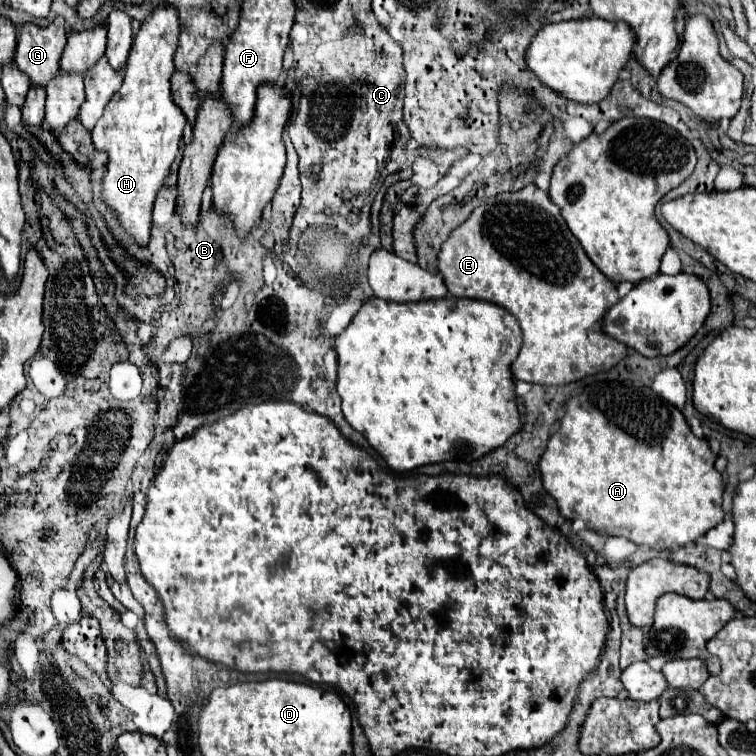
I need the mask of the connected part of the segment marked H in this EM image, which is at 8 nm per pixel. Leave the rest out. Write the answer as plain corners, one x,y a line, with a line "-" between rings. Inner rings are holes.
159,5
141,25
133,39
133,49
129,53
129,65
125,65
125,79
121,89
111,97
105,115
95,123
91,135
93,145
99,151
105,151
109,155
105,177
103,177
103,189
101,189
101,201
115,213
125,233
139,245
147,247
149,233
151,233
151,211
157,199
159,189
165,185
165,179
169,175
169,169
179,153
179,143
183,137
183,129
187,119
183,117
181,109
173,103
169,79
175,73
173,67
173,53
177,49
179,41
179,17
173,7

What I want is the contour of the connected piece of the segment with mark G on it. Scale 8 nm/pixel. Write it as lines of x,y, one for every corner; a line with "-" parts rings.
57,17
47,27
23,25
17,41
15,63
35,87
47,87
47,83
59,71
59,59
67,41
65,21

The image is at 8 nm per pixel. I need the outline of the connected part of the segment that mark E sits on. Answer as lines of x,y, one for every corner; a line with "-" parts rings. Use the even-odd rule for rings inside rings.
535,185
515,193
501,193
499,197
479,205
441,245
437,267
449,295
491,301
517,317
523,343
511,365
515,379
539,385
565,385
599,371
609,371
627,355
627,347
605,335
599,325
603,313
619,301
615,283
591,263
579,241
567,229
559,207
553,205
549,195

